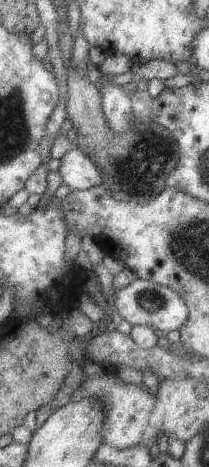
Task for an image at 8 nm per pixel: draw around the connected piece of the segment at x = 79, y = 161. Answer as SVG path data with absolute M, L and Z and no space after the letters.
M76 144L61 157L60 173L63 183L72 190L84 190L102 183L102 173L90 157Z

